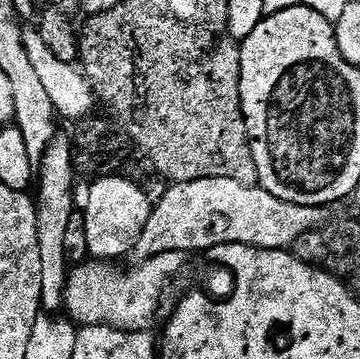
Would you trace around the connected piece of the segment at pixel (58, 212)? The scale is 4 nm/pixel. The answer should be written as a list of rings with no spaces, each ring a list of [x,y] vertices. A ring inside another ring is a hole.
[[[57,137],[43,153],[37,167],[35,202],[38,211],[38,246],[41,258],[42,310],[57,313],[63,309],[64,289],[67,286],[69,266],[65,259],[66,228],[75,212],[73,189],[77,182],[72,163],[71,143],[68,138]]]

